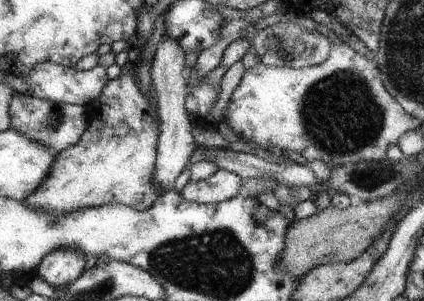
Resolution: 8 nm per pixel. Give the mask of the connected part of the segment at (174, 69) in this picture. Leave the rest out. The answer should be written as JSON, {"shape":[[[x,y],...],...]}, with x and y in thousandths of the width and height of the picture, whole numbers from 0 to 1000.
{"shape":[[[384,116],[373,143],[354,246],[368,332],[368,372],[373,385],[373,478],[368,488],[368,551],[361,565],[363,608],[373,615],[375,645],[410,628],[408,608],[422,578],[448,548],[446,528],[458,502],[453,395],[439,359],[439,322],[443,319],[441,249],[434,246],[439,176],[427,163],[406,123]]]}

